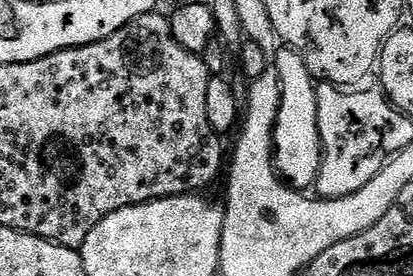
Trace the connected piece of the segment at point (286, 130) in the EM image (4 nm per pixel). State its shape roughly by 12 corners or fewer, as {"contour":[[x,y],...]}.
{"contour":[[302,56],[273,59],[282,88],[275,165],[314,184],[323,160],[317,84]]}

